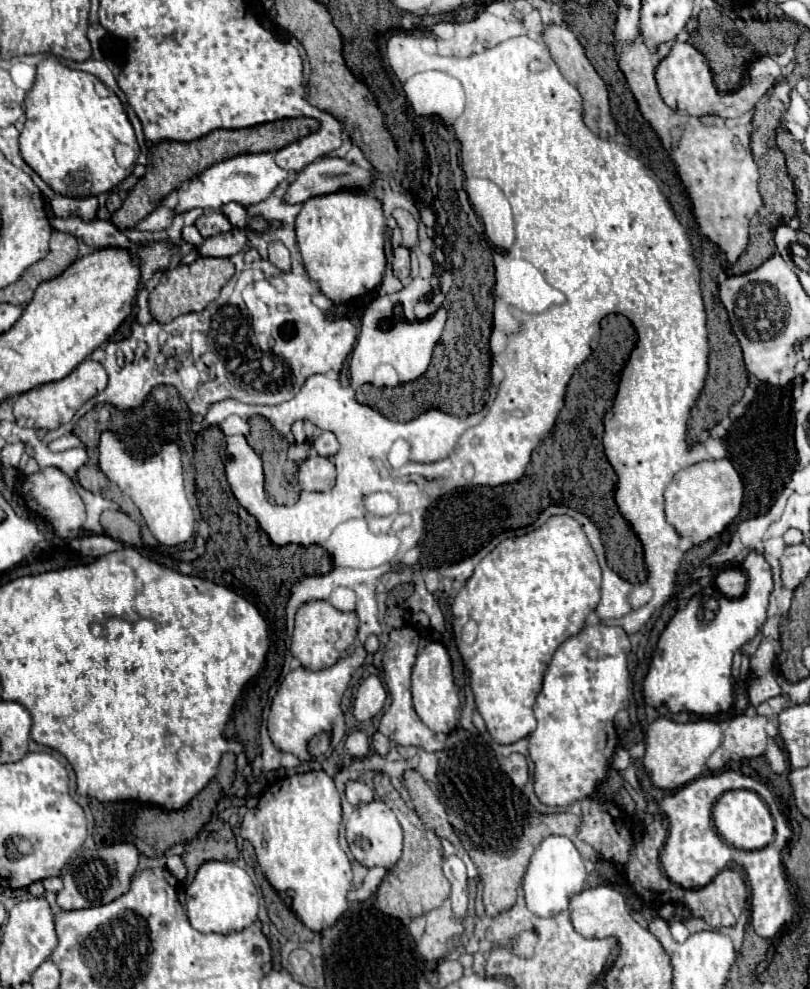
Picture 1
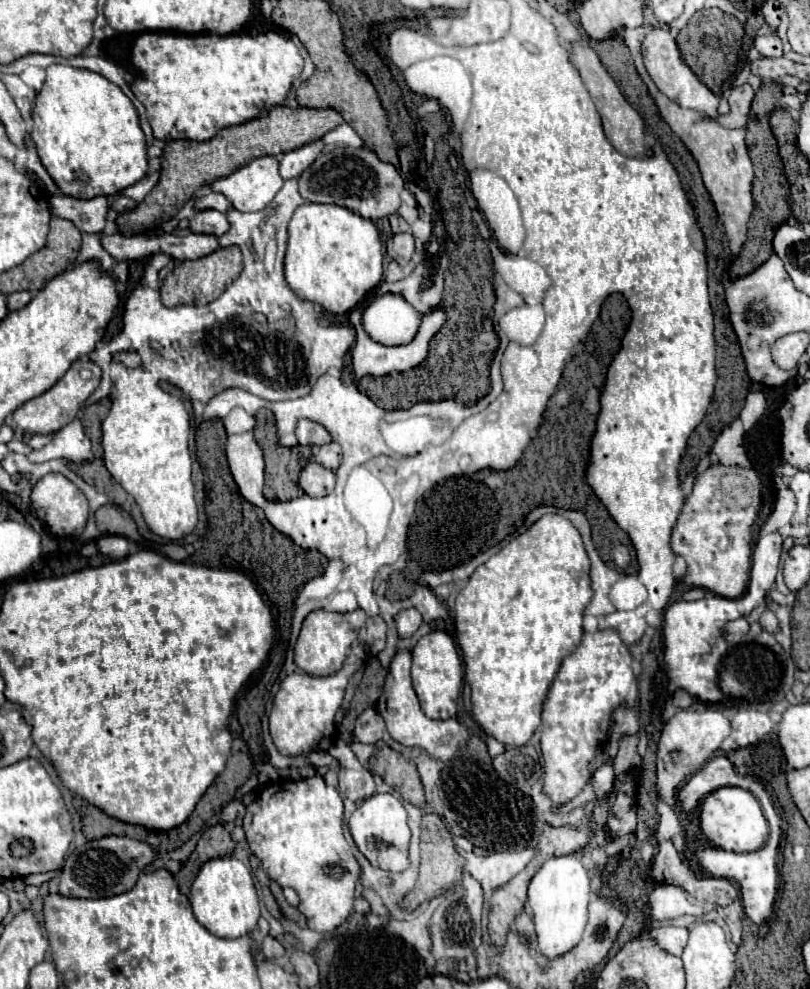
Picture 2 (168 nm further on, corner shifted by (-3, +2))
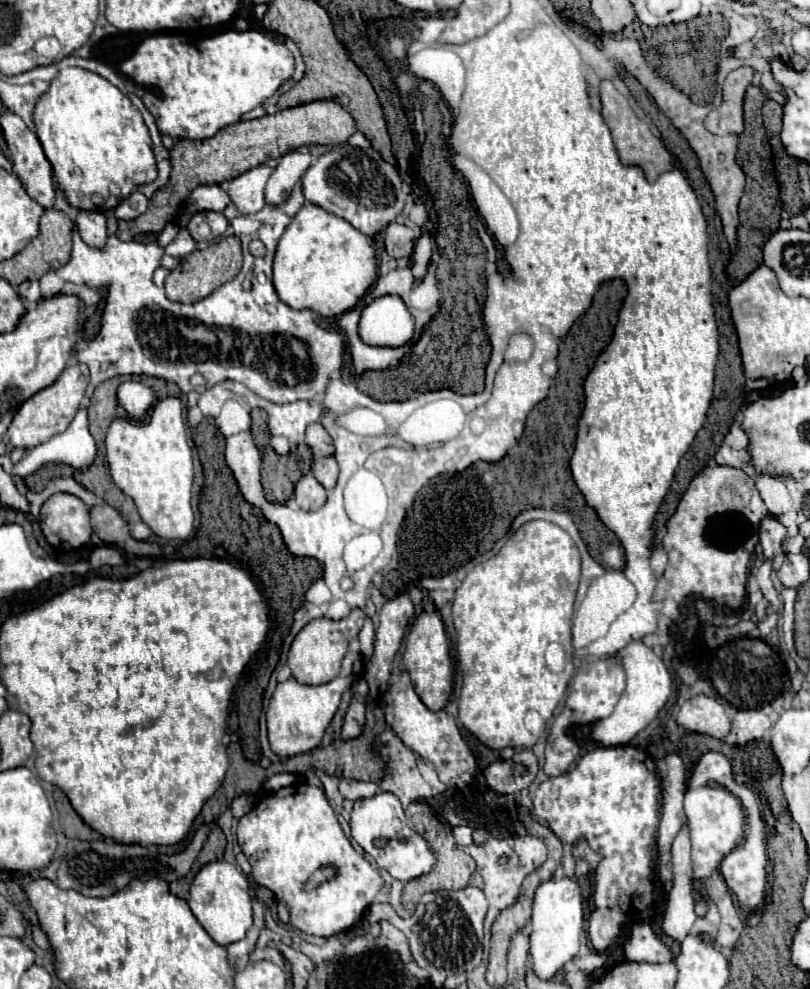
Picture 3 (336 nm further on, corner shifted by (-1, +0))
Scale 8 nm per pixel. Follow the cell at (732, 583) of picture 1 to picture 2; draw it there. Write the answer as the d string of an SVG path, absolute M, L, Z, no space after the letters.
M710 465L704 473L700 473L694 481L694 489L686 499L680 517L672 531L672 551L686 559L686 575L684 583L688 587L702 587L720 597L736 599L744 595L746 583L750 579L750 555L752 555L752 525L758 519L758 509L762 503L762 483L752 469L742 467L724 467Z

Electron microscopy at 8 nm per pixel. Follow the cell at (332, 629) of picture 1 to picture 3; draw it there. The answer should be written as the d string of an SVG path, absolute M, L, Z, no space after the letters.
M352 609L350 617L340 619L340 621L332 621L332 619L324 619L324 617L308 621L300 629L296 639L292 641L292 647L288 653L288 665L292 669L292 677L306 685L322 685L322 683L332 681L340 673L342 657L348 651L348 643L350 643L350 639L354 639L358 635L364 619L366 619L366 615L362 609Z

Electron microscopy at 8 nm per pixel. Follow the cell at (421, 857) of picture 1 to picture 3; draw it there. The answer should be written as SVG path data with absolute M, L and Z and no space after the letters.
M414 803L414 805L410 805L408 815L410 815L410 827L412 827L416 833L420 833L420 835L428 841L428 847L432 849L432 853L436 853L436 865L432 867L432 871L426 873L424 877L412 879L412 881L404 887L402 903L404 903L406 909L414 909L424 893L440 891L440 889L462 889L462 887L466 887L466 885L470 883L470 879L472 879L474 861L472 861L472 857L466 855L464 851L456 849L450 825L448 825L440 815L436 815L434 811L430 811L428 805L424 805L424 803Z

